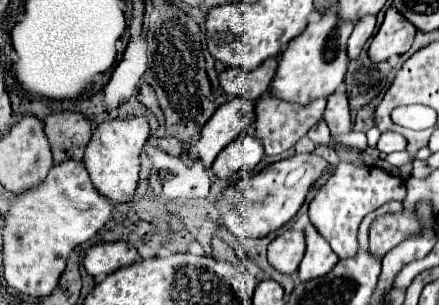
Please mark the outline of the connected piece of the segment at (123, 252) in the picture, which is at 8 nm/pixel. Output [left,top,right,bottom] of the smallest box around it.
[84,241,138,279]

